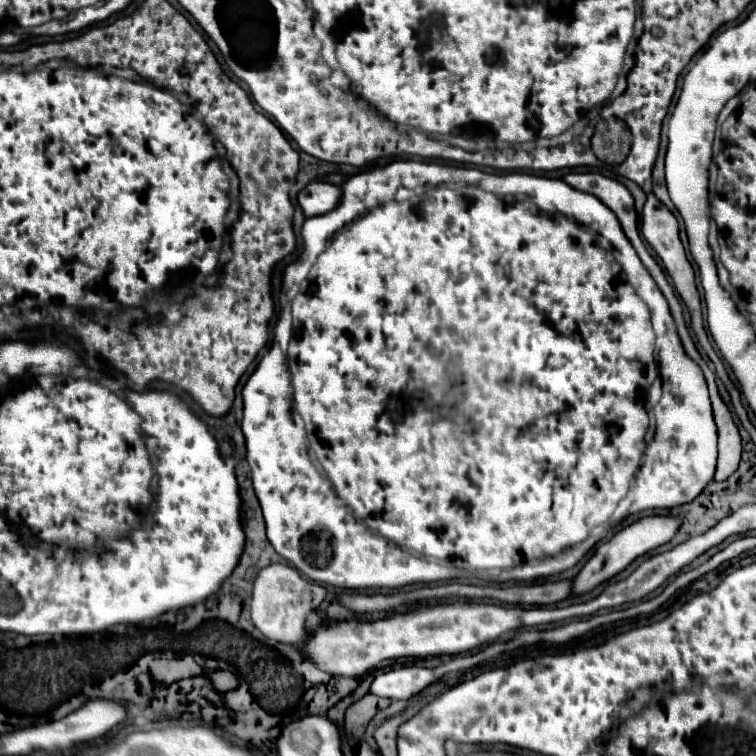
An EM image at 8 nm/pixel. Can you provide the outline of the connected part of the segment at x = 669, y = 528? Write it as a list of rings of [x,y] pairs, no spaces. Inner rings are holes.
[[[652,515],[652,517],[642,517],[638,521],[634,521],[632,525],[624,527],[622,531],[618,531],[608,543],[600,545],[596,549],[596,553],[592,555],[592,559],[582,567],[582,571],[576,575],[574,579],[574,595],[582,595],[592,591],[596,585],[608,581],[610,577],[614,577],[616,573],[620,573],[622,569],[626,569],[636,557],[648,553],[654,547],[660,547],[664,543],[668,543],[674,533],[680,527],[680,519],[678,517],[662,517],[662,515]]]

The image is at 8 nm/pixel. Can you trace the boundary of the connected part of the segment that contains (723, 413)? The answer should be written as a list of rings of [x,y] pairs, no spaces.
[[[684,347],[684,351],[688,353],[690,359],[694,359],[702,367],[706,383],[708,383],[714,421],[716,421],[716,427],[718,427],[718,465],[716,465],[714,479],[716,481],[726,481],[738,469],[738,463],[740,463],[740,451],[742,451],[740,433],[738,433],[738,427],[732,421],[732,415],[730,415],[728,407],[724,405],[724,401],[718,395],[714,373],[708,369],[706,361],[700,357],[698,351],[694,351],[694,347]]]

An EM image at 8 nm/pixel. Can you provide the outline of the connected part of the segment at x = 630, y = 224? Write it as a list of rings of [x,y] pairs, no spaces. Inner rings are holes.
[[[568,173],[568,175],[564,177],[564,181],[566,181],[570,187],[574,187],[574,189],[580,189],[580,191],[586,191],[586,193],[596,195],[606,207],[610,207],[610,209],[616,213],[616,217],[618,217],[618,221],[620,221],[620,225],[622,225],[622,229],[624,229],[624,233],[626,233],[626,237],[630,239],[630,243],[632,243],[632,247],[636,249],[636,253],[638,253],[640,261],[644,263],[644,267],[646,267],[646,269],[650,271],[650,275],[654,277],[654,281],[656,281],[656,285],[660,287],[660,291],[662,291],[664,295],[674,295],[674,289],[672,289],[672,285],[668,283],[668,279],[666,279],[662,267],[660,267],[660,265],[654,261],[654,257],[648,253],[648,249],[646,249],[646,245],[644,245],[644,241],[642,241],[642,237],[640,237],[640,233],[638,233],[638,215],[636,215],[634,197],[630,195],[630,191],[628,191],[620,181],[610,179],[610,177],[604,177],[604,175],[600,175],[600,173]]]

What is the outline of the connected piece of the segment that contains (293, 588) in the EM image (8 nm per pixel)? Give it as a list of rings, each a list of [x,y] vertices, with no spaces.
[[[276,563],[262,569],[254,581],[250,603],[250,616],[254,625],[268,637],[280,643],[300,643],[304,639],[304,619],[326,599],[328,591],[322,585],[310,583],[300,577],[294,567]]]

